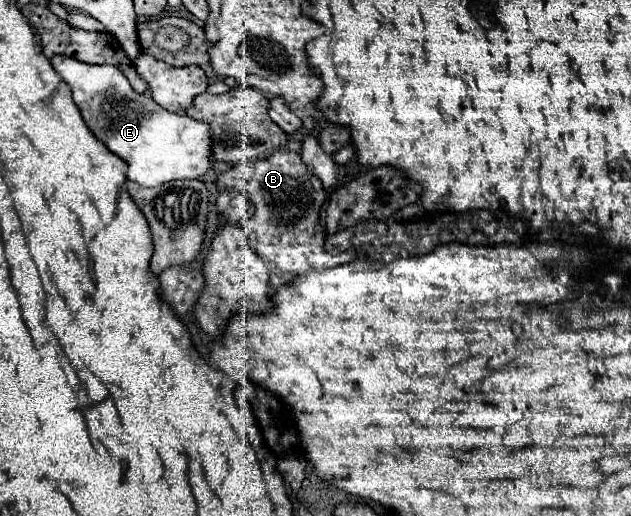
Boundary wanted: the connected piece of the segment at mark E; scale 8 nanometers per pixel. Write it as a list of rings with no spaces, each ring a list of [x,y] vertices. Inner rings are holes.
[[[56,55],[50,61],[72,87],[74,103],[96,139],[128,163],[130,181],[142,187],[158,187],[174,179],[198,179],[212,169],[212,137],[206,123],[170,113],[148,93],[136,93],[114,65],[84,65],[66,55]],[[118,97],[122,103],[118,103]]]

